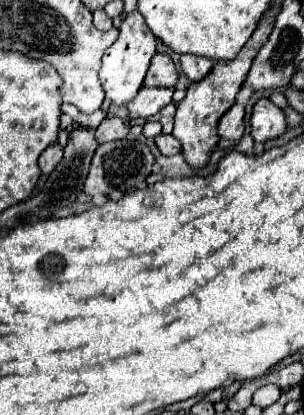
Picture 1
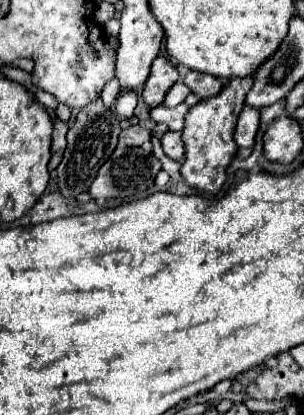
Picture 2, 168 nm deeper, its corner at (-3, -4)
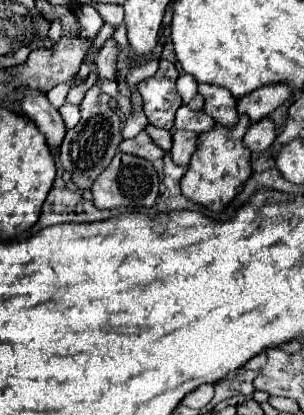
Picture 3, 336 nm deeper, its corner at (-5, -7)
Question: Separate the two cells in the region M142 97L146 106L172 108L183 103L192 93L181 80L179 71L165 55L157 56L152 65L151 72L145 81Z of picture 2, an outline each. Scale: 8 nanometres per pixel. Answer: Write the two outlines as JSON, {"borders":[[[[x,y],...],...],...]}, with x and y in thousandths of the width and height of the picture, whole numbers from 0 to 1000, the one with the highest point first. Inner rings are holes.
{"borders":[[[[543,133],[516,135],[497,157],[490,188],[477,195],[467,219],[480,255],[493,263],[526,255],[556,212],[592,190],[576,157]]],[[[592,190],[582,200],[566,205],[563,212],[556,212],[556,219],[549,219],[543,236],[536,236],[536,246],[526,251],[526,258],[582,258],[582,253],[605,246],[625,224],[632,224],[628,217],[622,217],[605,195]]]]}

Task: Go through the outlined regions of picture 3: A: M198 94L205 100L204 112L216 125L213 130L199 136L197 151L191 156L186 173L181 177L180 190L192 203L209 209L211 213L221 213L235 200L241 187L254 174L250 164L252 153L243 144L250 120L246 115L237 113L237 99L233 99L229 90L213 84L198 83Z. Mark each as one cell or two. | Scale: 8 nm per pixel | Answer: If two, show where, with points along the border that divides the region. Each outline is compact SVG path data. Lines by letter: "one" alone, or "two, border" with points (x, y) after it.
A: two, border (240, 115), (236, 124), (231, 127), (219, 123), (216, 124)

